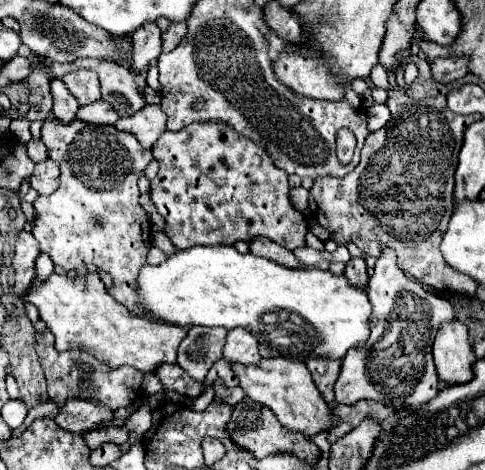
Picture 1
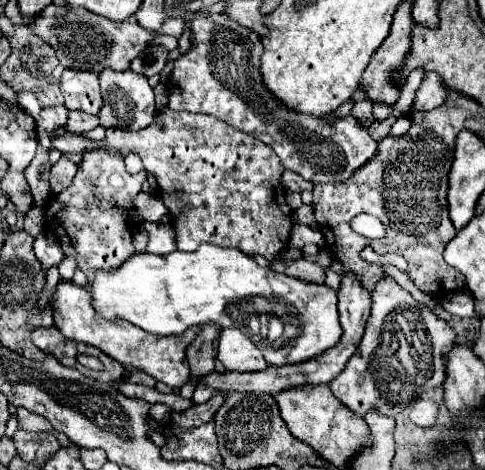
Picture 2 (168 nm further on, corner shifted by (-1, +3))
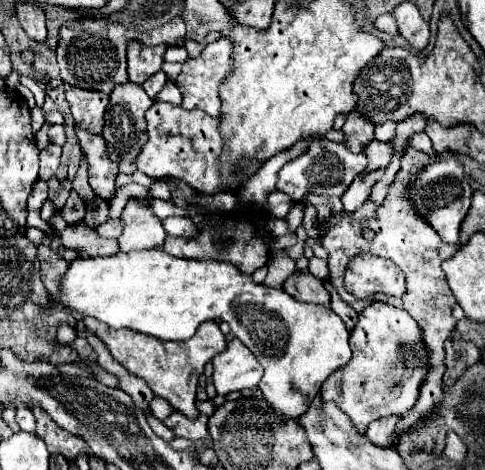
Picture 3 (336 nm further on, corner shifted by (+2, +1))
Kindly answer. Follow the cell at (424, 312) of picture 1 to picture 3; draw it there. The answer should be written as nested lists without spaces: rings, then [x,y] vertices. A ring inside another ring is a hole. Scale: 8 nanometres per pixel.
[[[373,301],[371,305],[365,307],[363,313],[359,313],[359,321],[351,331],[349,343],[353,351],[351,359],[347,361],[345,367],[333,371],[329,379],[321,385],[321,397],[323,401],[335,401],[337,407],[351,417],[357,431],[363,435],[371,421],[391,415],[405,417],[411,411],[411,407],[419,399],[421,385],[429,371],[429,349],[423,341],[423,329],[419,327],[419,323],[411,315],[407,315],[405,309],[381,301]]]

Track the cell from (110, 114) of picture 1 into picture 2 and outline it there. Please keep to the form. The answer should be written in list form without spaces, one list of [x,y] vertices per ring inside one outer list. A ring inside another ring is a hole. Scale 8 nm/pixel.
[[[70,111],[68,113],[68,121],[64,125],[70,133],[88,133],[90,129],[98,127],[98,117],[94,115],[88,115],[88,113],[82,113],[82,111]]]

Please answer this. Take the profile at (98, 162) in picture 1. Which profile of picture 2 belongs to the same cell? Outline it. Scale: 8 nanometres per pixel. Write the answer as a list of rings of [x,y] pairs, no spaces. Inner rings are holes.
[[[104,149],[82,153],[84,161],[68,189],[52,197],[46,209],[46,223],[60,237],[64,255],[74,257],[78,269],[82,269],[92,281],[96,269],[112,269],[122,265],[132,253],[132,237],[138,223],[132,223],[130,211],[134,209],[132,199],[142,191],[146,171],[130,175],[124,167],[122,157],[112,157]]]

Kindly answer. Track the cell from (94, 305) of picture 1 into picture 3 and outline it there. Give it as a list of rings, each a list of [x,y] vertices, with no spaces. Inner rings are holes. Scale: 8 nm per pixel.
[[[83,317],[85,329],[99,337],[111,355],[133,375],[141,377],[155,395],[167,399],[177,411],[181,411],[187,417],[197,417],[199,411],[195,409],[195,391],[199,375],[203,373],[205,363],[217,355],[221,349],[227,347],[225,335],[221,333],[217,323],[201,323],[197,329],[197,335],[193,339],[187,339],[183,343],[165,343],[161,339],[153,339],[149,335],[141,335],[135,331],[113,331],[111,327],[105,327],[105,323],[97,323],[97,319]]]

